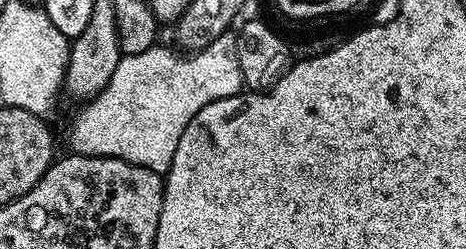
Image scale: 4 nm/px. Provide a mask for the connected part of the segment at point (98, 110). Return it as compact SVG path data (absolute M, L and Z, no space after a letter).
M236 32L219 35L213 43L197 53L184 53L173 47L164 49L163 45L158 43L147 51L139 51L139 55L122 56L119 67L115 67L115 75L111 75L103 92L82 104L85 106L81 114L69 129L69 145L74 154L114 157L164 175L169 172L173 152L175 147L179 147L179 139L183 139L183 131L187 131L187 123L191 123L191 119L195 119L195 115L199 115L207 103L215 103L242 92L245 80L239 71Z

